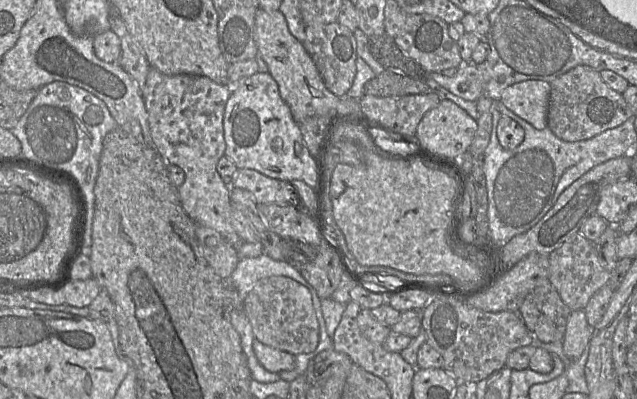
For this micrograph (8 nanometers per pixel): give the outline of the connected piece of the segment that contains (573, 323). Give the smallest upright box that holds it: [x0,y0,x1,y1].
[562,310,592,360]

